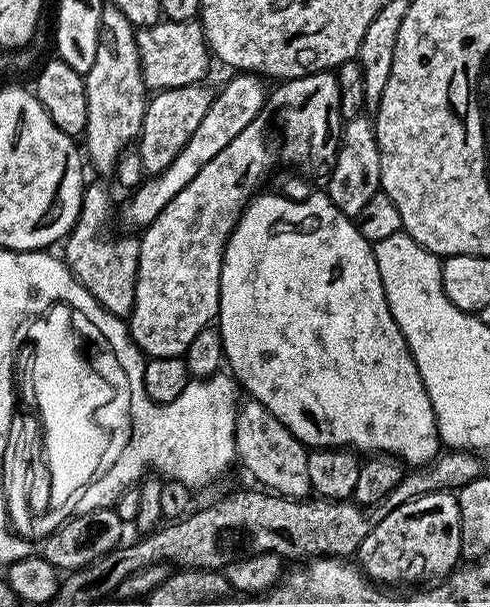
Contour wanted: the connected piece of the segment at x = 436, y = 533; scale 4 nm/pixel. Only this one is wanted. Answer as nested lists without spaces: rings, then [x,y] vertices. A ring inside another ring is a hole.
[[[437,491],[436,493],[424,493],[424,497],[416,497],[412,501],[402,503],[399,507],[389,508],[385,512],[387,515],[382,520],[375,522],[370,528],[368,537],[364,537],[364,545],[360,545],[356,556],[357,566],[363,575],[372,583],[387,585],[386,583],[422,583],[418,585],[430,585],[435,581],[441,581],[459,566],[462,559],[462,534],[460,533],[460,505],[458,504],[457,494],[453,491]]]

